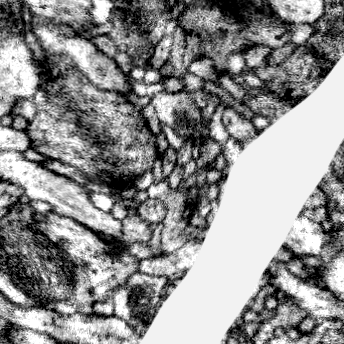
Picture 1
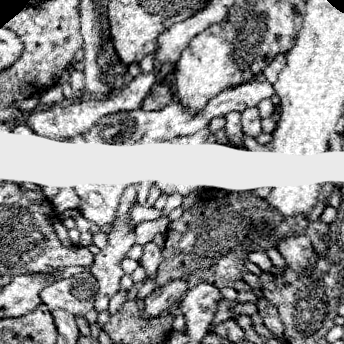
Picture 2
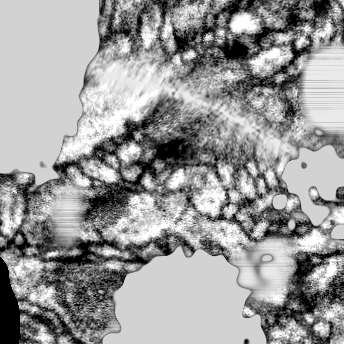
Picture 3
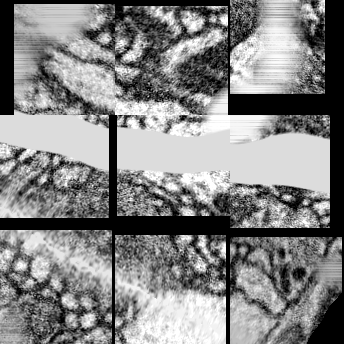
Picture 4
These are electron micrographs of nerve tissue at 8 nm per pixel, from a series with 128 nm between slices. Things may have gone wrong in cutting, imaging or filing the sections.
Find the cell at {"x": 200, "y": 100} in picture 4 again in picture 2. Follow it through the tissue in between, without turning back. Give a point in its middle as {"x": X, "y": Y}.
{"x": 159, "y": 95}

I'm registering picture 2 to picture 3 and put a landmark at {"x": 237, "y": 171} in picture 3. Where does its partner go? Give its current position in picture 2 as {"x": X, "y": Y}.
{"x": 163, "y": 228}

